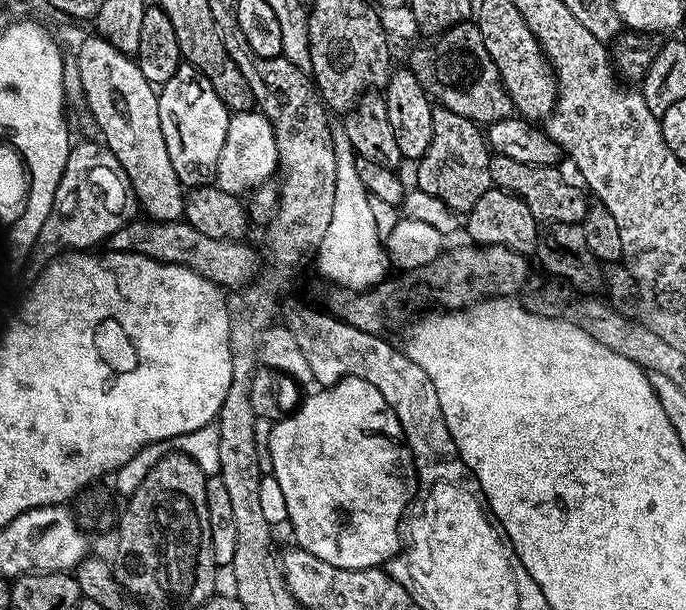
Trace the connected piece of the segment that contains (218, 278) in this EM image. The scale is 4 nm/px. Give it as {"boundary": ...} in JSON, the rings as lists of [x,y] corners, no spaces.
{"boundary":[[[134,219],[112,235],[110,248],[113,252],[137,252],[161,260],[163,264],[181,264],[183,268],[202,274],[202,278],[219,284],[225,290],[246,287],[260,272],[260,256],[248,242],[209,238],[207,234],[194,230],[194,226],[183,219]]]}

